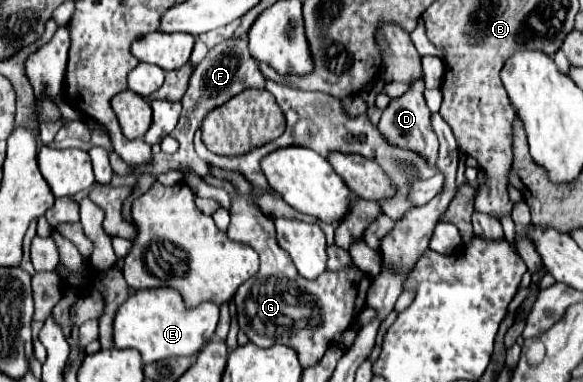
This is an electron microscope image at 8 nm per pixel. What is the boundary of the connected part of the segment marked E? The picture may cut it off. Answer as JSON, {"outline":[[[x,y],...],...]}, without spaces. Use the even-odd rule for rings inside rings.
{"outline":[[[170,287],[134,291],[118,309],[114,319],[114,347],[138,349],[144,363],[170,357],[196,357],[200,349],[214,337],[218,325],[218,305],[202,303],[186,309],[182,295]]]}

